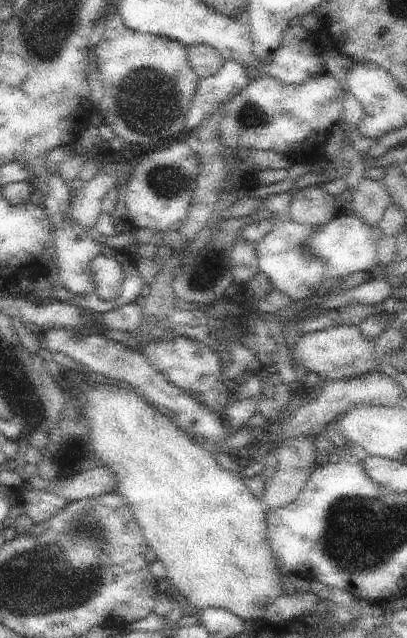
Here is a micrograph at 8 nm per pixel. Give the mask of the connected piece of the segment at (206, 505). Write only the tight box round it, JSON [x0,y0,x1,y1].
[80,374,289,621]

